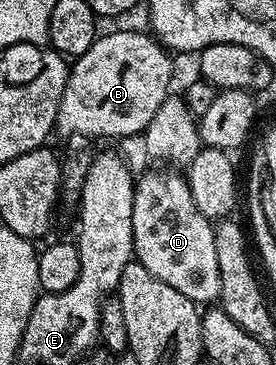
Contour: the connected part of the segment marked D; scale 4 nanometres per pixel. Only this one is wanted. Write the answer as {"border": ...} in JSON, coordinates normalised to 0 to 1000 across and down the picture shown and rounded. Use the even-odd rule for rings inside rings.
{"border":[[[554,460],[493,490],[475,570],[482,701],[547,756],[620,778],[696,827],[772,833],[801,814],[793,712],[779,704],[779,619],[692,548],[685,490],[627,460]]]}

